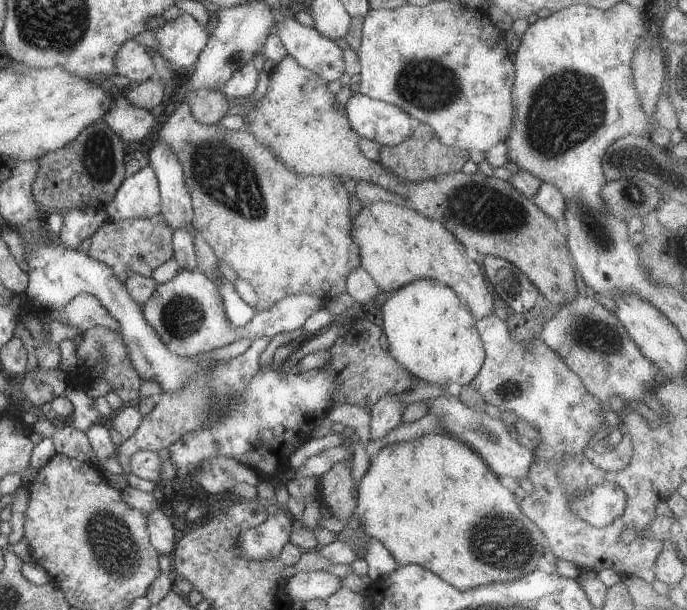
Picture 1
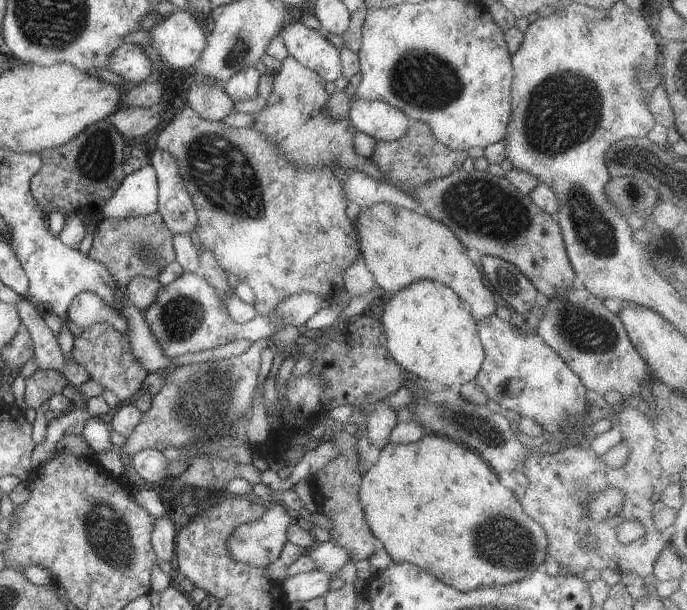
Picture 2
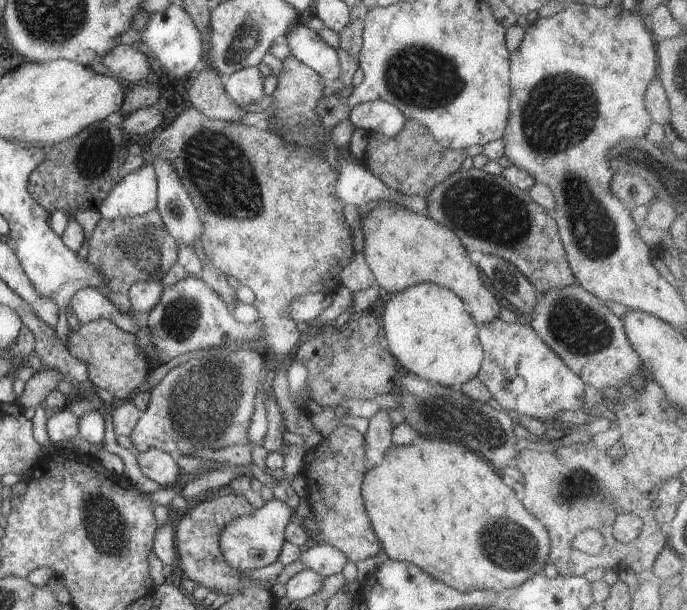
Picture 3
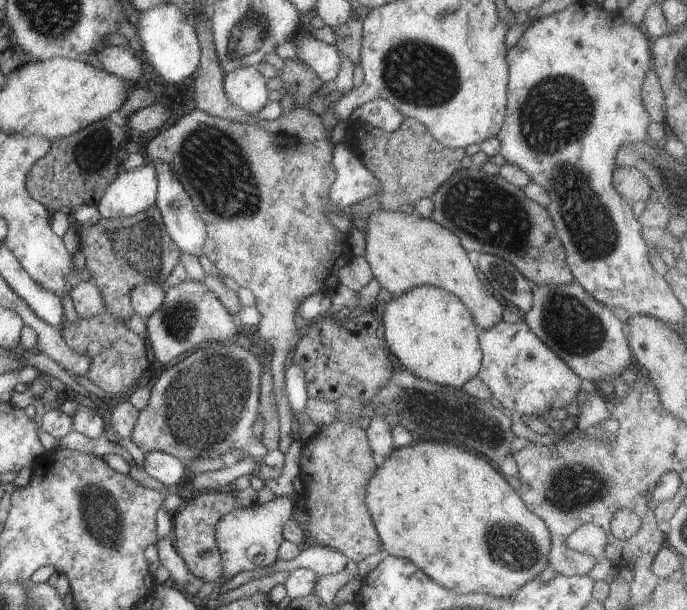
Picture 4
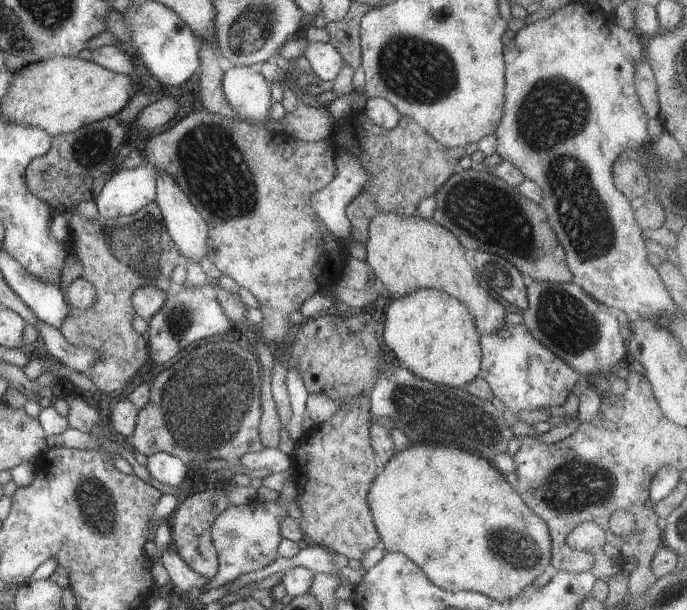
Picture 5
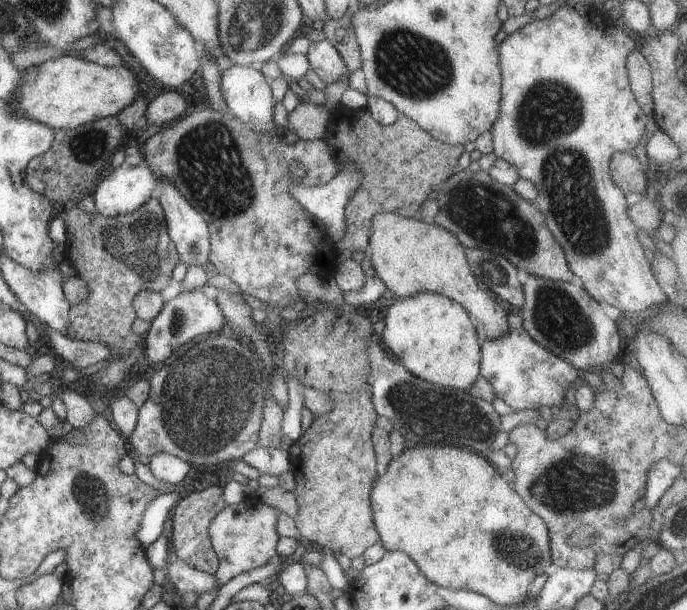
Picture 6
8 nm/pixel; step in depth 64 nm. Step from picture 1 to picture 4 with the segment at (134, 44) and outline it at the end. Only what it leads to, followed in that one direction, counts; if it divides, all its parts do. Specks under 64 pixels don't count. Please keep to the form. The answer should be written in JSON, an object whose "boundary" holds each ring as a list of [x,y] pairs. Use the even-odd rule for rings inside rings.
{"boundary":[[[106,45],[96,55],[105,72],[122,78],[124,81],[136,83],[140,78],[140,74],[145,74],[145,70],[142,70],[144,60],[136,58],[128,48],[124,47],[123,45]]]}

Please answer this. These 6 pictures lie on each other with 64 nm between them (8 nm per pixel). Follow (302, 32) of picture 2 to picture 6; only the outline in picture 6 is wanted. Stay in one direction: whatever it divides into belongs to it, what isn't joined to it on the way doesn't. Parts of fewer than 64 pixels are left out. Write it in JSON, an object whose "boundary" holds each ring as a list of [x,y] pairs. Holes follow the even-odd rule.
{"boundary":[[[327,39],[322,42],[311,42],[306,56],[311,69],[327,85],[337,82],[349,73],[340,54]]]}

